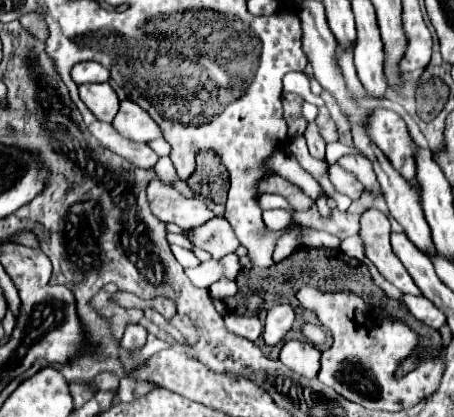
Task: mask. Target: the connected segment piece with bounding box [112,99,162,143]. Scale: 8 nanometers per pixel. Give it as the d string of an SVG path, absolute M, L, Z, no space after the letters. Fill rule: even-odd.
M120 101L120 111L112 123L116 127L116 131L132 141L152 141L162 137L160 127L152 121L150 115L144 113L144 109L140 109L136 103L132 101Z

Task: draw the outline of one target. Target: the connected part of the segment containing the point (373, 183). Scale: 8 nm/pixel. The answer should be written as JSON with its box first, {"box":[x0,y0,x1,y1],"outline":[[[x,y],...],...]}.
{"box":[338,153,380,193],"outline":[[[358,153],[344,155],[344,157],[338,161],[338,165],[342,165],[342,167],[348,169],[348,171],[352,171],[366,189],[370,189],[370,191],[374,191],[374,193],[380,193],[378,181],[376,181],[376,175],[374,175],[374,169],[372,169],[372,163],[366,161],[364,155],[358,155]]]}

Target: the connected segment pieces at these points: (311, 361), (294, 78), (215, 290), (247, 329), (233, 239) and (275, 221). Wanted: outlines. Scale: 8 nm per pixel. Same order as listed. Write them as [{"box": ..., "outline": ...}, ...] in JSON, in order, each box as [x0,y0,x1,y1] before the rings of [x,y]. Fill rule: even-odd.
[{"box":[278,341,320,379],"outline":[[[286,341],[280,349],[278,359],[292,371],[310,379],[314,379],[320,369],[320,351],[308,341]]]},{"box":[284,73,310,95],"outline":[[[288,73],[284,79],[284,89],[286,93],[306,95],[310,93],[310,79],[304,73]]]},{"box":[210,281,236,303],"outline":[[[218,281],[216,285],[212,285],[210,287],[210,295],[216,299],[216,301],[220,301],[220,303],[224,303],[228,297],[234,297],[236,295],[236,283],[234,281]]]},{"box":[224,313,262,341],"outline":[[[226,313],[224,321],[226,321],[226,327],[232,333],[242,335],[250,341],[256,341],[262,333],[262,325],[260,325],[258,317],[240,317],[240,315],[234,315],[234,313]]]},{"box":[192,217,238,259],"outline":[[[214,217],[212,221],[196,227],[192,243],[196,249],[210,251],[214,259],[222,259],[238,249],[238,237],[224,217]]]},{"box":[262,209,292,231],"outline":[[[276,209],[276,211],[264,211],[262,219],[264,219],[264,223],[266,223],[266,227],[270,231],[280,231],[280,229],[288,227],[290,221],[292,221],[290,213],[288,211],[280,211],[280,209]]]}]

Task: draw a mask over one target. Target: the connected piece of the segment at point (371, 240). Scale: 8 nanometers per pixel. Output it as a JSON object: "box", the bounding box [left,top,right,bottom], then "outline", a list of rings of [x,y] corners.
{"box":[360,211,420,295],"outline":[[[366,211],[360,217],[360,239],[364,243],[364,255],[376,265],[380,275],[398,287],[402,293],[420,295],[420,289],[394,255],[390,243],[391,224],[382,211]]]}

